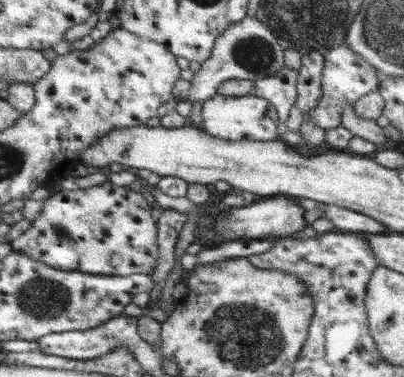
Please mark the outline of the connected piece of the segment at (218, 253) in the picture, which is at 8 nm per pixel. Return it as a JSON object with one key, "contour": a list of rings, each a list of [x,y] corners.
{"contour":[[[238,239],[220,243],[218,247],[203,249],[196,255],[198,265],[213,264],[227,259],[250,258],[253,255],[268,253],[275,248],[275,244],[264,239]]]}

